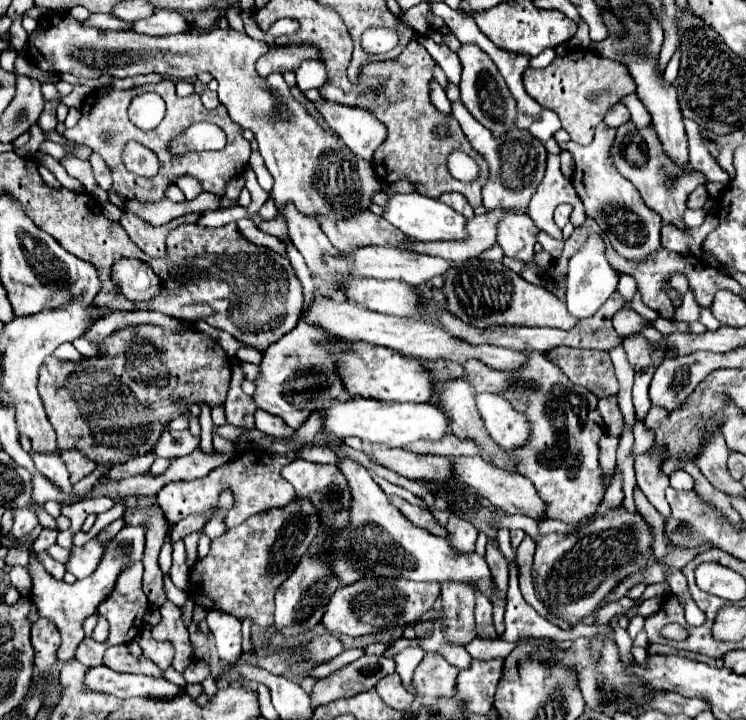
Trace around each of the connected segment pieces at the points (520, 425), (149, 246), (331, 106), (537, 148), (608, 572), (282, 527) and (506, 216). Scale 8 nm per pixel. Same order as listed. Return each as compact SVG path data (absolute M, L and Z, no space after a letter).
M477 393L475 403L489 437L499 443L499 447L515 449L527 441L531 427L525 415L513 411L513 407L501 395Z
M123 211L119 223L125 227L125 231L129 233L131 240L137 243L137 247L143 249L147 255L151 255L151 257L165 257L167 255L167 233L173 227L177 227L181 223L189 223L189 221L193 221L193 217L191 215L183 215L179 219L173 219L171 223L155 227L155 225L143 221L139 215Z
M323 101L323 105L315 105L315 107L325 117L325 121L339 133L343 143L359 159L367 159L371 163L375 149L387 137L387 131L377 121L377 117L365 109L347 107L329 101Z
M453 103L453 117L459 121L473 149L483 155L489 165L489 179L483 187L483 205L487 209L527 209L531 195L535 193L535 187L539 187L547 167L545 145L525 129L511 129L507 135L491 135L491 131L475 121L475 117L461 103Z
M623 507L607 511L605 517L591 521L589 525L573 531L571 535L551 533L539 537L537 519L525 515L497 517L494 526L523 529L537 541L535 561L531 569L535 593L553 615L573 625L579 623L585 615L591 615L597 607L601 607L605 595L621 579L643 569L647 565L647 559L651 557L651 545L653 545L651 527L645 523L645 519L627 513Z
M297 497L283 509L279 507L279 509L269 509L269 511L251 515L239 527L227 529L221 537L217 537L203 559L197 557L189 573L189 595L193 603L203 607L205 611L215 609L215 611L233 615L239 621L251 619L253 625L271 627L273 625L273 595L279 589L279 585L291 575L291 571L295 571L295 567L299 565L299 559L307 553L311 541L319 535L319 531L321 531L321 517L319 517L319 511L315 511L315 505L311 503L311 499Z
M503 211L499 219L497 243L509 257L517 257L521 261L533 261L533 245L537 243L539 229L531 221L527 213Z

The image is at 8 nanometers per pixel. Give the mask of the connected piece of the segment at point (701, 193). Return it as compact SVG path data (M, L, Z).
M699 185L699 187L689 195L687 207L689 207L689 209L701 209L703 203L705 203L705 199L707 199L707 191L705 191L705 187Z

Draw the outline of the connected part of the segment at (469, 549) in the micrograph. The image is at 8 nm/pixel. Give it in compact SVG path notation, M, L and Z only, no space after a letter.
M439 513L437 519L449 531L447 543L455 551L459 551L459 553L473 553L475 551L475 535L479 535L479 531L471 523L457 519L453 515L447 515L447 513Z

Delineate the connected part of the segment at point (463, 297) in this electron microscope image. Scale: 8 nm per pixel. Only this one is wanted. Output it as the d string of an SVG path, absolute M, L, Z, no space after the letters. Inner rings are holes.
M467 259L459 267L451 267L445 275L443 295L449 311L475 327L521 325L521 327L557 327L571 329L577 319L569 315L563 301L545 287L527 283L519 273L507 269L501 261Z

